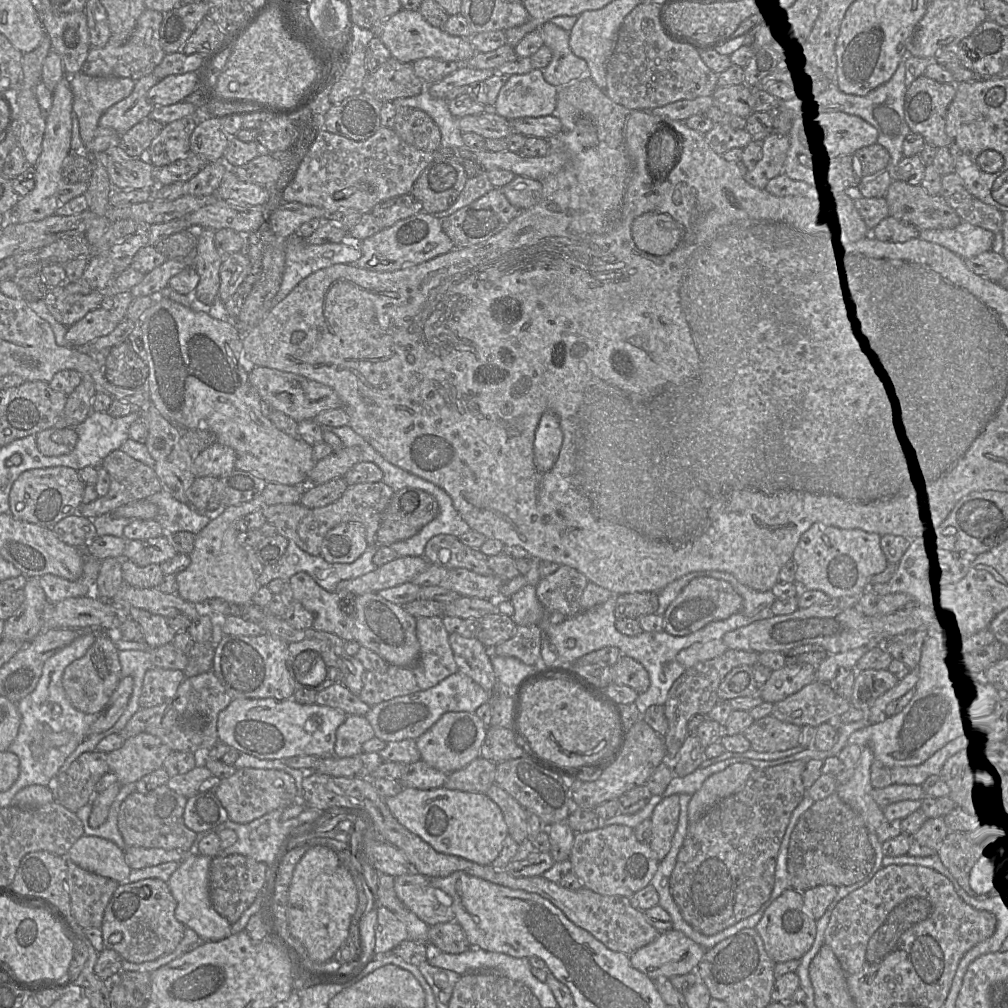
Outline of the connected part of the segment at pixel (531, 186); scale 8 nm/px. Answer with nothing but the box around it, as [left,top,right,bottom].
[500,176,543,210]

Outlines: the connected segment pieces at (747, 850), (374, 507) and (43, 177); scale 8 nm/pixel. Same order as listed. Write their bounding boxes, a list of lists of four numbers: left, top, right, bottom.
[[670,761,807,935],[261,481,395,556],[11,75,80,223]]

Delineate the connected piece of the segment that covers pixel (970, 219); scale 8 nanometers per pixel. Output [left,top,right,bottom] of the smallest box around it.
[947,189,1004,233]

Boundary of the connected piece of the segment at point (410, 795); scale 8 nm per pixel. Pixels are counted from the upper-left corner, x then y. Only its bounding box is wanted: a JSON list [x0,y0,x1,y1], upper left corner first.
[383,788,508,865]

